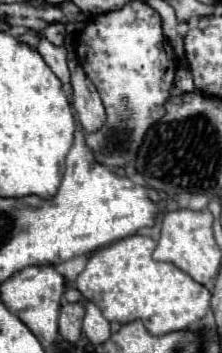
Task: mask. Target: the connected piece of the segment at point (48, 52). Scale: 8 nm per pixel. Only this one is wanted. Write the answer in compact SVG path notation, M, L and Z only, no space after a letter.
M21 36L23 42L35 46L39 50L39 54L43 56L43 60L49 64L49 68L55 72L55 76L61 80L63 84L63 92L67 94L67 100L73 102L73 88L71 88L71 74L67 68L67 52L63 46L53 46L51 42L47 42L43 36L35 38L35 36Z

